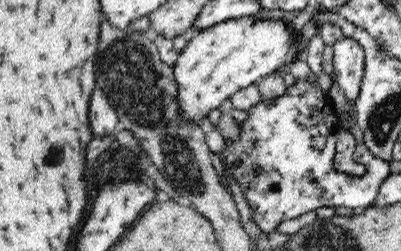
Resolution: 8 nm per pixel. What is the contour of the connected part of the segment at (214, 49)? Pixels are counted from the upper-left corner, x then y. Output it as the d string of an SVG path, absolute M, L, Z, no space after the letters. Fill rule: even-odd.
M245 16L238 19L224 20L209 28L197 30L188 35L188 43L181 50L173 66L173 76L177 81L179 91L179 117L187 121L197 123L209 116L213 109L232 94L265 78L275 70L281 70L283 66L289 67L291 62L299 59L299 45L297 45L297 34L289 27L288 21L281 19L261 19L258 17Z

